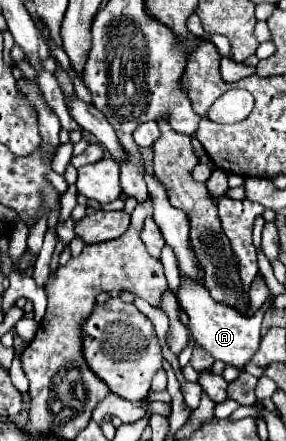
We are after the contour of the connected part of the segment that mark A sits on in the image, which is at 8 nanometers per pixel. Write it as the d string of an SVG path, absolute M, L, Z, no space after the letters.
M181 278L181 290L179 290L177 298L179 298L179 304L183 306L183 310L189 314L189 328L191 328L197 344L201 344L213 358L223 360L225 364L235 366L243 372L247 366L247 360L251 360L251 356L255 356L255 352L259 348L259 340L261 340L259 328L261 328L265 310L269 306L270 297L251 318L243 318L239 312L227 308L225 304L217 304L215 300L211 300L207 288L201 282Z

